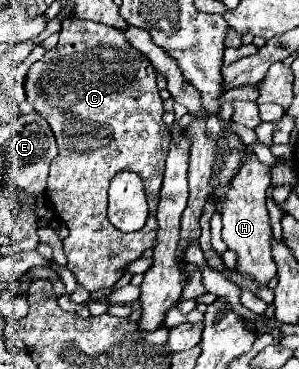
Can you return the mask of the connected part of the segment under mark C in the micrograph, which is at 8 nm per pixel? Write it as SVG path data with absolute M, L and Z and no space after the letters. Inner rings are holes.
M67 17L61 27L59 45L47 51L45 59L37 61L29 69L25 91L27 101L51 125L59 147L59 155L51 163L45 197L53 205L51 209L55 211L55 215L69 227L69 237L63 241L63 251L69 259L67 267L85 291L93 293L97 289L109 289L121 279L125 267L137 261L143 251L155 247L157 241L155 213L159 205L159 189L165 169L163 163L167 157L167 147L171 143L171 131L163 121L165 109L155 85L155 69L141 51L133 49L131 43L125 43L121 31L91 23L87 19ZM119 171L135 171L145 185L149 217L145 227L135 233L121 233L111 227L107 219L107 189L111 179Z

